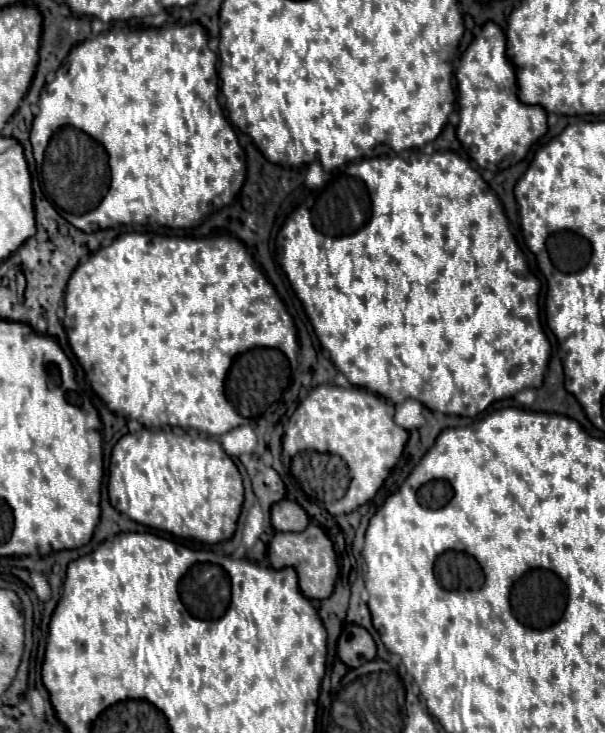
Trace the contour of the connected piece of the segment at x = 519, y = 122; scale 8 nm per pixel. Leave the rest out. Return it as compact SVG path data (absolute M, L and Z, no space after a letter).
M486 23L481 33L467 47L461 67L455 73L457 77L457 93L459 93L459 125L457 139L461 141L467 155L481 167L487 169L491 165L499 165L501 161L521 161L531 145L545 135L547 131L547 113L539 105L523 105L517 99L517 81L515 69L505 57L505 35L495 23Z

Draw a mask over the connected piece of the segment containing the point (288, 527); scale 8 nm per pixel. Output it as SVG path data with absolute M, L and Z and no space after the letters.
M279 501L271 507L271 525L275 531L305 531L309 517L299 503Z

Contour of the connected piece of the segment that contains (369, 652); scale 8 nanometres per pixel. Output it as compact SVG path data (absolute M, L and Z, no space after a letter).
M345 625L337 641L337 655L349 669L357 669L357 665L375 659L375 651L375 641L363 627Z

